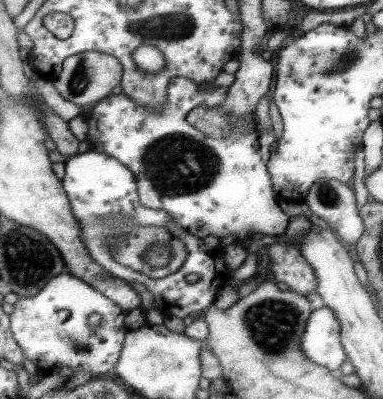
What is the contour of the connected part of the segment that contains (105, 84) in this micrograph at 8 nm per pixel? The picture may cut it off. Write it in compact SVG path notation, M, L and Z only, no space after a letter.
M90 51L71 56L64 61L64 69L57 79L53 80L53 86L63 98L79 107L105 100L107 94L121 82L121 74L124 68L116 57Z

